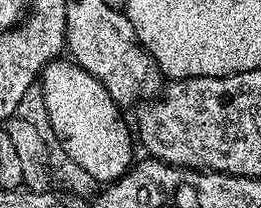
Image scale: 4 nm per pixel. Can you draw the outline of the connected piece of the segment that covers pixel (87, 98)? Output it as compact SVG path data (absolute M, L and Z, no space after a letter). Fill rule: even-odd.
M70 58L53 61L40 77L42 104L46 107L46 120L59 136L65 159L76 162L88 170L99 182L119 180L130 165L135 163L136 140L132 128L122 121L123 109L104 90L104 86L92 74L88 74Z

